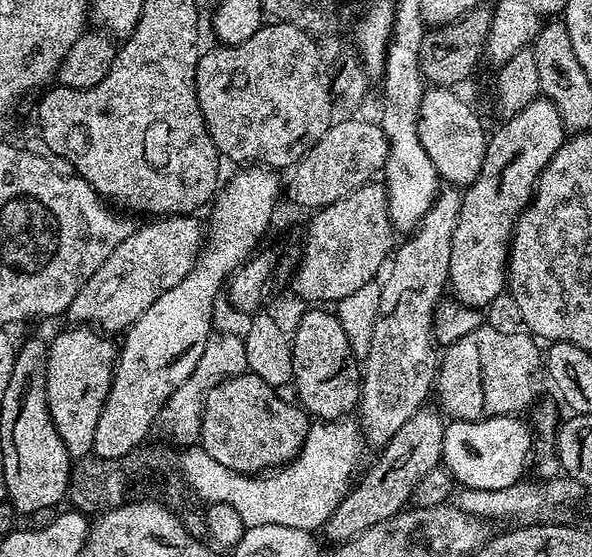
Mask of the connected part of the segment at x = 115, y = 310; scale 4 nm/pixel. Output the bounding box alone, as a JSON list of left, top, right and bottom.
[68,214,204,332]

